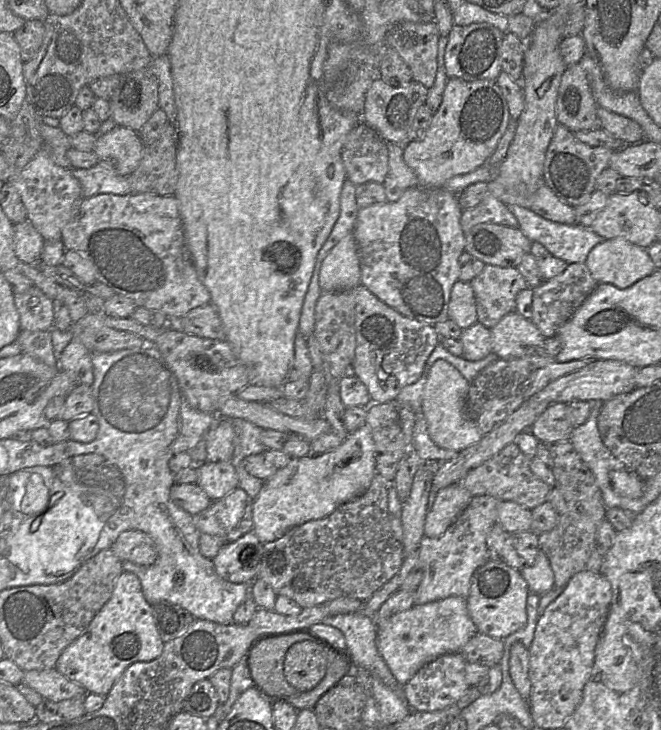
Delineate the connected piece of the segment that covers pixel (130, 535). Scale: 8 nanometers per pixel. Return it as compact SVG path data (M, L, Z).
M143 531L122 532L111 545L110 550L122 561L142 566L152 565L157 558L157 548L153 539Z

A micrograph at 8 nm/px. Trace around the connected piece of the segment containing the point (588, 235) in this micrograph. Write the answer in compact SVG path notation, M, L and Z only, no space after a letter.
M512 205L509 209L527 238L540 242L568 264L585 262L591 250L605 240L591 227L554 222L523 206Z

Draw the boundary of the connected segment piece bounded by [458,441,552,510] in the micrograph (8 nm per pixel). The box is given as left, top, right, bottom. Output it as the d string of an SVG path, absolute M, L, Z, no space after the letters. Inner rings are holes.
M515 441L488 461L470 470L466 477L458 483L473 496L487 495L500 501L514 501L529 510L547 501L547 496L552 488L532 473L530 458L521 451Z

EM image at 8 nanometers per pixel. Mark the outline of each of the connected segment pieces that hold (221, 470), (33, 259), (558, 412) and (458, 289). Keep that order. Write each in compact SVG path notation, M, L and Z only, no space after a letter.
M205 461L195 464L198 472L196 484L199 485L210 499L224 497L238 487L238 477L234 466L227 461Z
M27 219L14 224L14 248L16 256L26 264L37 265L45 240Z
M551 404L535 421L530 431L544 444L569 441L574 426L567 416L568 404Z
M458 280L454 283L448 316L462 330L478 322L476 297L470 282Z

